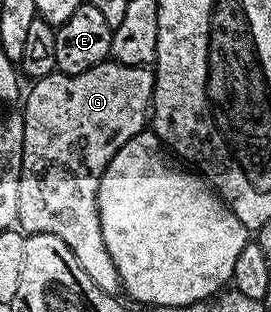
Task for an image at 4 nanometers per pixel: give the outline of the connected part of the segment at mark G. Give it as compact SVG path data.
M107 60L79 74L55 72L33 83L26 107L20 110L24 120L24 148L20 168L17 225L26 234L56 236L72 248L72 256L80 268L88 272L92 284L100 292L117 295L122 281L108 256L98 216L98 189L104 176L104 168L132 140L132 136L143 133L148 126L148 115L154 101L154 71L148 66L129 66Z

